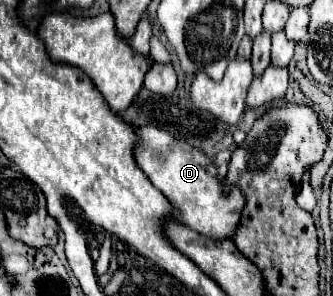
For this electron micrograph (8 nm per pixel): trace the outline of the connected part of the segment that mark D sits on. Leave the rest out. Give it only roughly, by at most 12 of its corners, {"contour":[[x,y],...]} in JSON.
{"contour":[[136,127],[134,159],[176,221],[212,239],[236,231],[238,189],[162,129]]}

